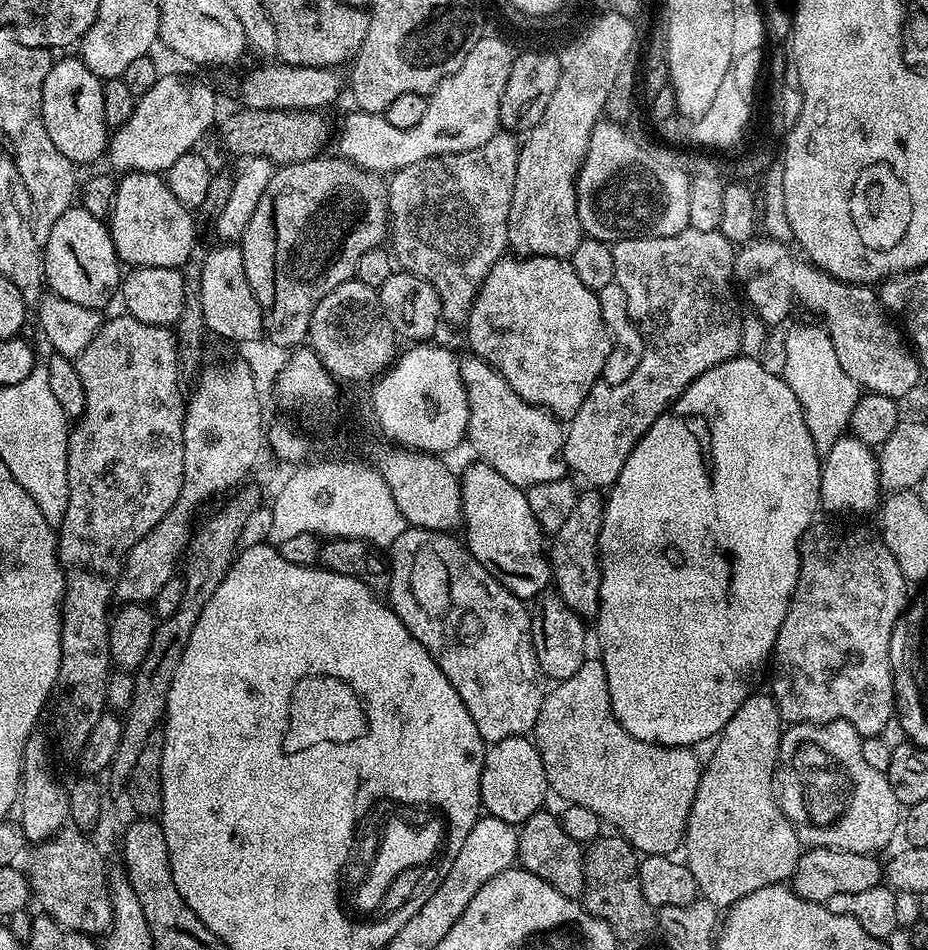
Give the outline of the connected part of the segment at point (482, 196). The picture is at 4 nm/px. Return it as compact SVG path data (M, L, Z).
M498 130L482 146L449 156L435 156L401 168L387 181L390 248L405 272L420 276L440 295L440 314L445 325L467 325L474 298L492 267L508 248L510 198L514 198L514 174L518 170L521 141L513 133Z

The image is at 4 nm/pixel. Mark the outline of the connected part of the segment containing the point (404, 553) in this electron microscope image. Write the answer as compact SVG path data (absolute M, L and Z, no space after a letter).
M405 527L404 532L398 534L396 541L390 545L390 564L393 569L405 568L408 580L393 579L390 588L393 593L412 591L417 606L424 612L401 611L400 621L414 638L418 638L418 642L422 642L422 646L426 646L430 658L438 662L438 670L446 674L450 686L458 690L458 698L462 698L466 710L470 710L470 718L474 718L478 734L493 745L500 739L523 736L535 729L546 695L546 680L534 650L529 605L510 594L510 590L493 578L472 557L471 551L454 537L447 532Z

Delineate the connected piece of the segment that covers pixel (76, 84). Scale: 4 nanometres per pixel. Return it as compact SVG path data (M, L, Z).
M79 58L73 60L57 59L52 65L50 74L46 74L44 85L42 86L42 114L46 122L46 134L50 134L50 142L66 154L73 164L83 166L92 164L96 159L105 155L109 143L110 129L106 122L106 114L102 114L102 90L104 81L86 66L84 61Z

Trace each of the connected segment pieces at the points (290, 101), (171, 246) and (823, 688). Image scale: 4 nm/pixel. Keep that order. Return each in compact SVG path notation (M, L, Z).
M268 62L265 68L252 68L236 84L236 96L245 108L273 108L287 112L315 112L328 110L328 107L340 96L340 87L345 87L346 80L339 76L336 68L315 68L314 66L298 66L283 62Z
M125 172L119 177L116 185L116 197L112 203L112 214L110 217L110 231L112 241L116 247L116 256L125 265L145 268L146 266L166 266L167 268L183 269L184 263L192 256L192 247L196 244L196 224L192 221L193 213L186 206L182 206L182 202L178 202L178 198L174 198L174 194L170 194L170 186L167 179L163 175L146 173L146 172Z
M820 524L812 525L800 537L800 573L796 588L792 592L792 601L786 610L786 618L778 630L776 647L770 657L772 668L772 689L770 695L776 701L780 711L781 721L789 725L794 724L825 724L831 720L845 720L858 730L861 738L878 736L882 726L894 718L896 711L896 695L894 694L894 678L890 666L890 638L897 620L905 615L904 603L908 600L909 581L904 579L898 562L894 562L894 554L886 547L883 540L875 531L868 528L851 528L848 524Z

